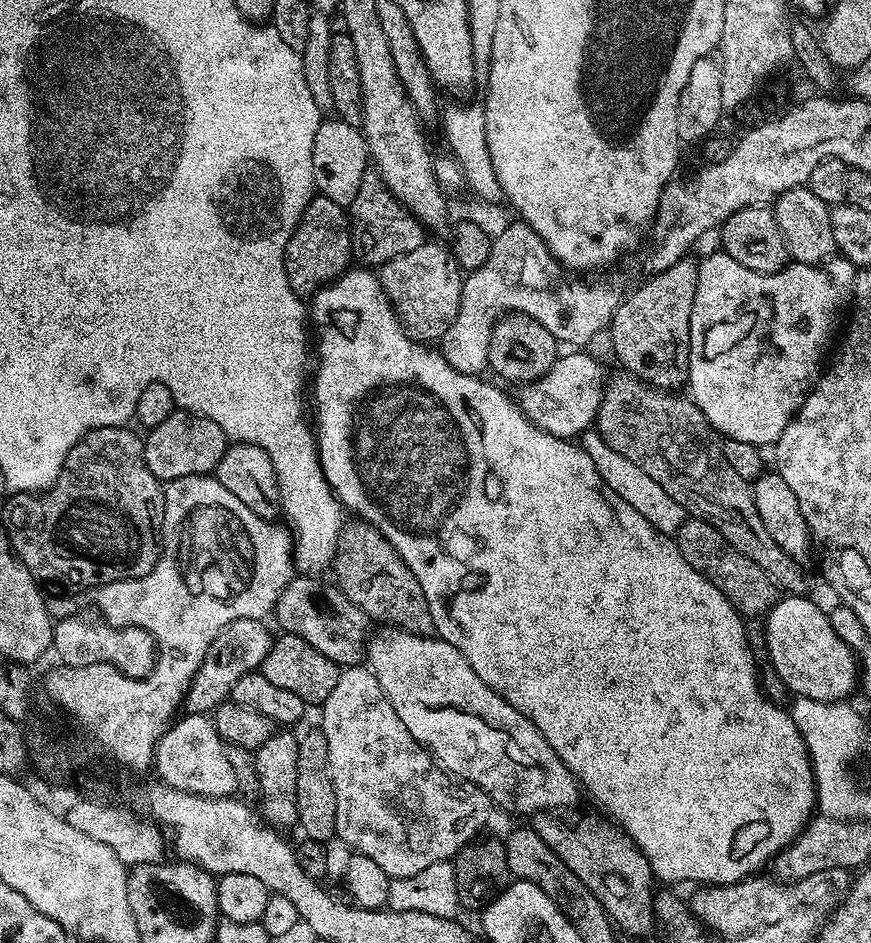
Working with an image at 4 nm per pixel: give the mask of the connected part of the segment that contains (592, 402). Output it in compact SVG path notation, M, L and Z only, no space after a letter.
M572 350L569 353L569 356L561 355L556 365L540 380L523 385L518 395L524 417L534 427L563 440L579 437L593 427L606 387L606 371L588 350Z

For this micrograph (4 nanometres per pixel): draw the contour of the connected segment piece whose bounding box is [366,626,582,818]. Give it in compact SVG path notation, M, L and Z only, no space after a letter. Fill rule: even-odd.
M384 626L381 629L381 632L377 636L375 633L374 638L369 639L366 645L367 667L371 668L372 673L378 678L378 682L390 702L390 706L394 706L394 714L398 714L398 718L402 718L402 726L406 726L406 730L410 730L413 738L424 747L425 752L449 776L459 778L461 781L479 788L480 791L488 795L488 799L492 801L497 809L501 808L504 812L513 812L516 816L529 816L529 818L532 818L537 814L548 814L556 810L552 808L568 808L575 802L576 795L582 792L581 785L570 769L560 761L558 754L554 754L554 750L548 745L546 738L542 738L540 731L521 712L514 710L514 706L510 706L510 702L506 702L494 689L486 686L486 682L482 682L482 678L478 678L478 674L474 674L470 662L466 662L466 658L462 658L462 654L458 650L454 650L454 646L450 646L450 642L439 639L435 635L419 636L418 634L403 632L402 629L391 626Z

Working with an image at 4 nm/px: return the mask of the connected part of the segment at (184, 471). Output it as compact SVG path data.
M183 410L172 412L166 422L158 422L158 426L154 426L143 437L143 441L146 466L150 466L150 474L154 474L154 478L161 482L215 473L230 443L218 422L210 422L210 418L202 418Z

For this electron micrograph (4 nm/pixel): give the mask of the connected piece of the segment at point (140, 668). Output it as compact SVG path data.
M79 615L65 616L55 621L52 629L51 651L61 665L66 668L109 664L118 669L123 676L140 680L152 673L156 665L156 642L141 628L112 628L103 622L91 624L88 620L79 620Z

